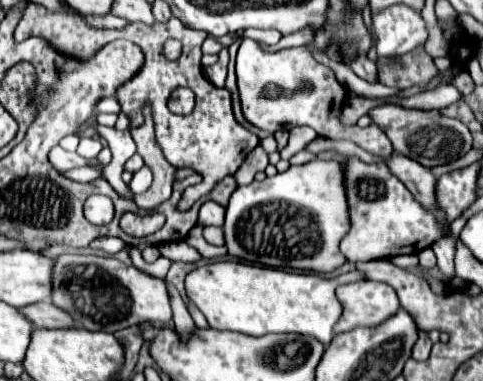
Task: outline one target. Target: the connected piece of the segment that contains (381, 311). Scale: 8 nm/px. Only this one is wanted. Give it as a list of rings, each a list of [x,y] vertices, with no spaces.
[[[343,284],[337,288],[337,300],[343,306],[343,314],[333,328],[335,334],[359,326],[373,328],[383,324],[389,316],[395,316],[401,308],[397,292],[385,284]]]

